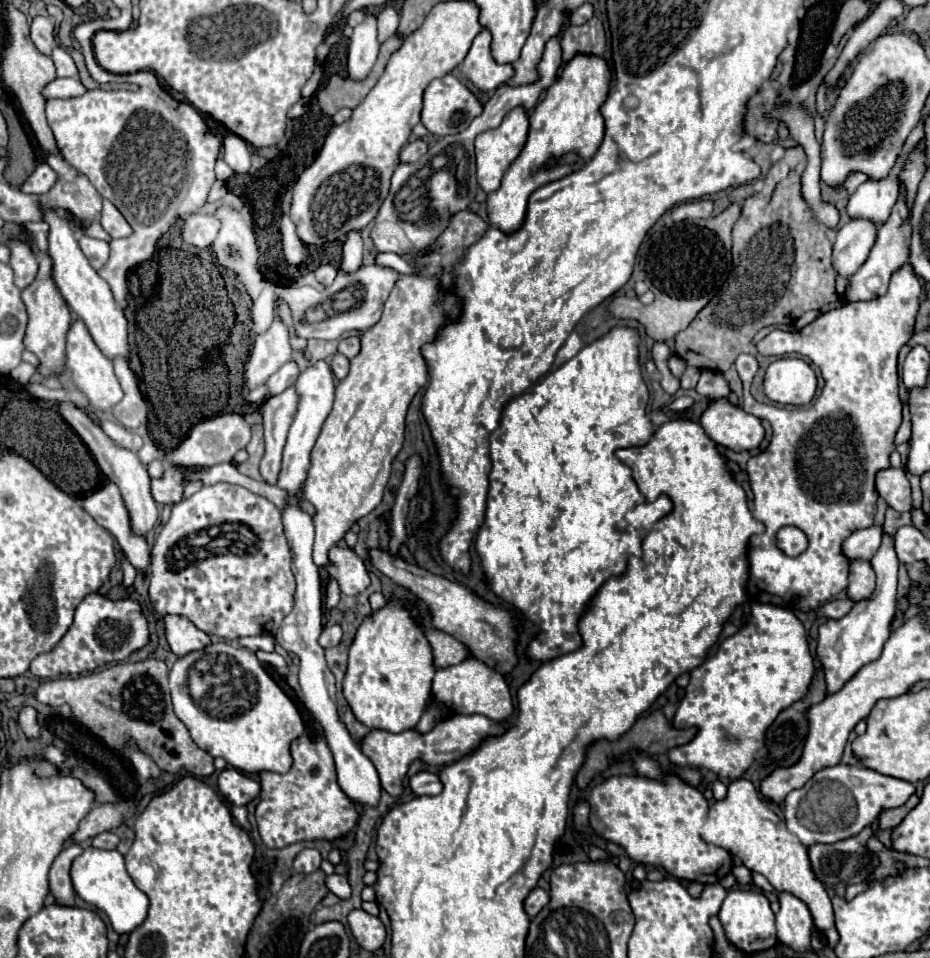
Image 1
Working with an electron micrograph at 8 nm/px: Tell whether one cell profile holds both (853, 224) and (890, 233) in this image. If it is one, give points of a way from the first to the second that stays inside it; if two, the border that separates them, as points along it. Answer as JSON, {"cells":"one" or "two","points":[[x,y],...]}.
{"cells":"two","points":[[848,279],[864,265],[866,259],[870,256],[870,251],[876,244],[879,228]]}

